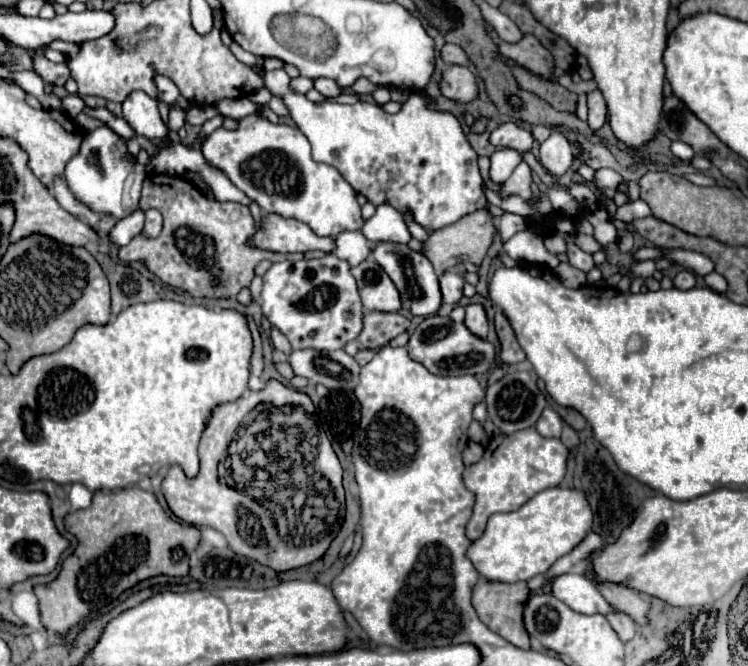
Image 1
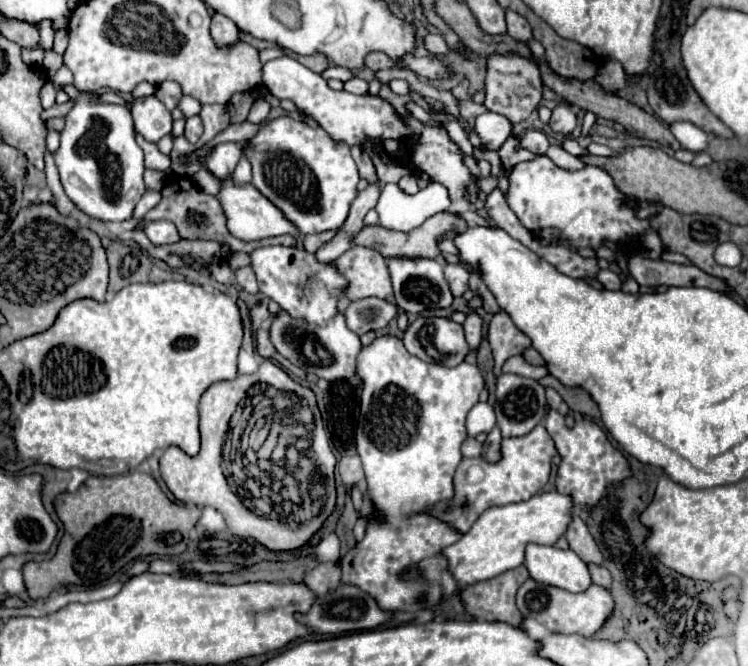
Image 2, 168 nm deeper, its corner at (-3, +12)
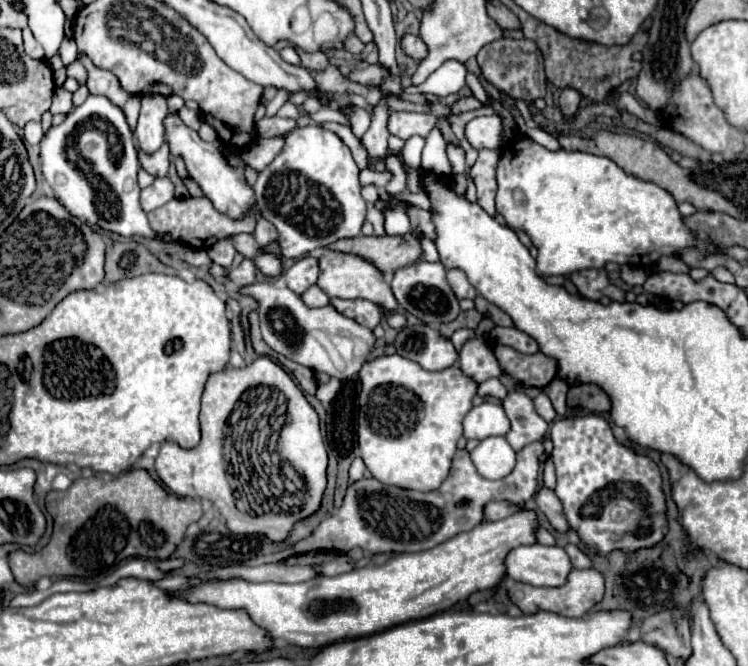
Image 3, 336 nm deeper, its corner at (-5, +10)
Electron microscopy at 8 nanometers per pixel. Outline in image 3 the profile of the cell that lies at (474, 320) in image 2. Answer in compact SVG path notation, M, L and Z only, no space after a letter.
M479 338L469 340L459 352L459 368L463 370L465 376L469 376L477 384L485 382L487 378L503 374L493 350L489 348L487 342Z

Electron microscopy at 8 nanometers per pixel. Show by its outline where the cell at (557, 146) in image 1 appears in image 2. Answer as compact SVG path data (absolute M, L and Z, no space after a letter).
M559 104L555 110L553 110L553 116L551 116L551 122L549 122L551 130L555 134L563 134L563 136L569 136L575 128L575 114L571 112L571 108L567 104Z

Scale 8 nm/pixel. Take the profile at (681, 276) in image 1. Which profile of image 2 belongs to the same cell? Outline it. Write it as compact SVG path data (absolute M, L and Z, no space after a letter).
M633 254L629 260L629 272L643 286L705 286L717 292L727 292L727 284L715 276L705 274L693 264L673 264L665 260L649 260Z

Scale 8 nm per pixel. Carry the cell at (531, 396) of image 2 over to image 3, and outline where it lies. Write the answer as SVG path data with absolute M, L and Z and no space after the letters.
M509 392L507 398L503 400L503 408L511 420L511 430L507 432L505 438L515 452L543 438L549 424L535 412L533 400L527 394Z

